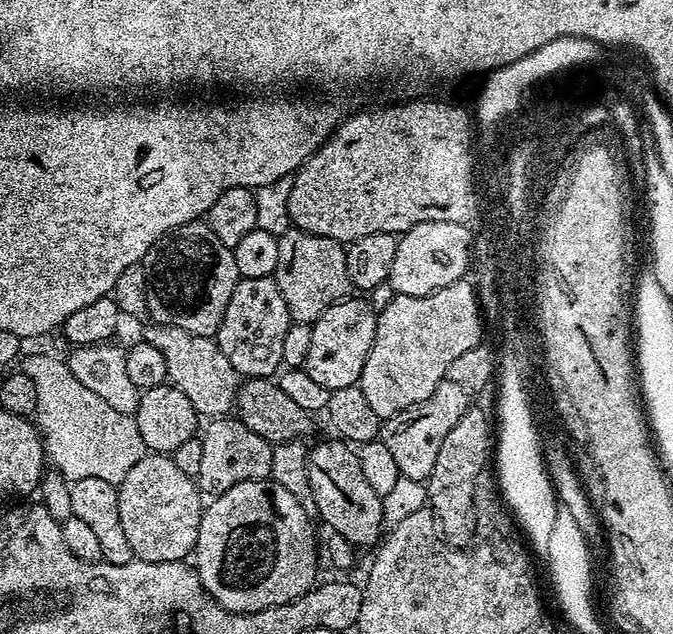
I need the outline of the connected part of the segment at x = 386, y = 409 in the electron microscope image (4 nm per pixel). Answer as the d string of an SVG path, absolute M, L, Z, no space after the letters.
M467 279L460 280L457 284L451 284L445 288L440 288L436 292L431 292L428 296L401 296L396 294L390 302L390 306L379 309L376 318L376 337L372 343L370 354L364 363L364 369L358 381L362 394L366 394L366 398L370 402L370 407L375 410L382 418L387 418L398 414L402 410L406 410L410 406L414 406L418 402L422 402L426 398L430 398L430 394L434 394L436 387L444 381L448 375L448 367L450 362L454 362L454 358L459 358L462 354L466 354L466 350L473 348L475 344L481 343L484 332L484 324L480 321L480 304L476 301L476 292L468 285Z

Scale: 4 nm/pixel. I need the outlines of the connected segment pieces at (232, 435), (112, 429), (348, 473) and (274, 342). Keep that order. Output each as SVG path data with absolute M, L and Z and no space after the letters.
M216 418L202 432L202 467L194 478L205 497L221 496L226 490L251 480L267 480L272 474L273 445L250 430L239 418Z
M36 352L22 368L24 374L34 380L37 386L37 404L34 413L35 423L46 441L46 452L54 463L55 471L61 472L64 479L71 482L78 478L102 478L102 482L120 485L130 474L130 470L146 455L142 434L138 434L135 415L119 413L103 401L87 386L82 386L78 378L71 373L70 366L63 359L43 356Z
M335 439L311 445L308 453L313 503L335 535L346 538L354 546L375 545L382 536L380 528L385 527L383 499L366 478L357 449L343 439Z
M272 276L241 278L234 286L234 294L230 294L230 306L226 306L226 314L214 339L241 377L272 378L284 364L282 346L286 330L293 322L286 298L282 298L282 290L278 290L278 282Z

